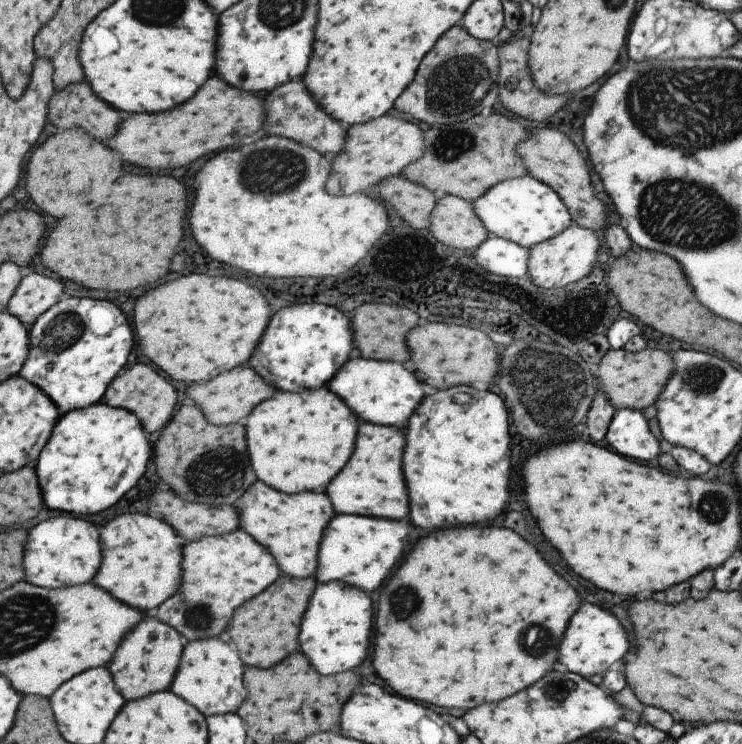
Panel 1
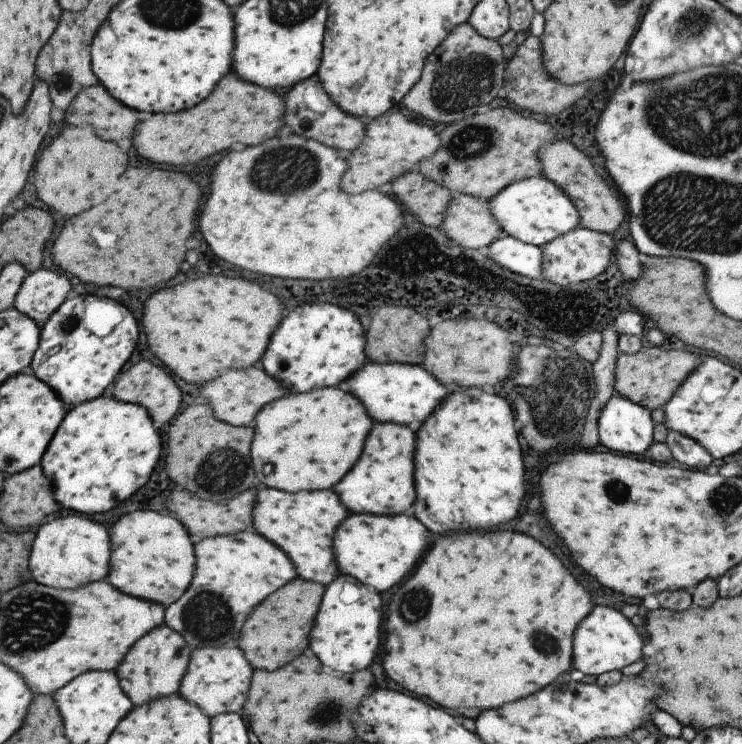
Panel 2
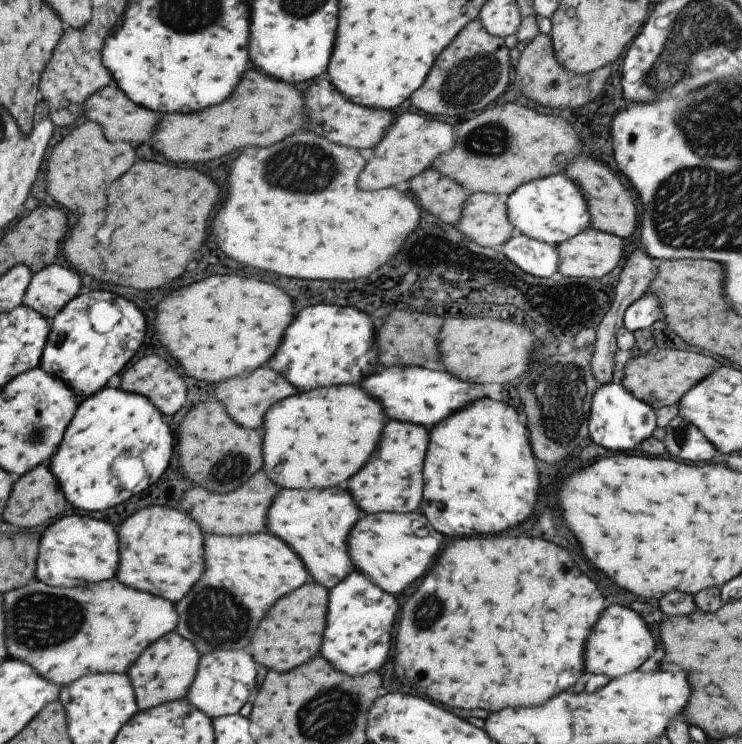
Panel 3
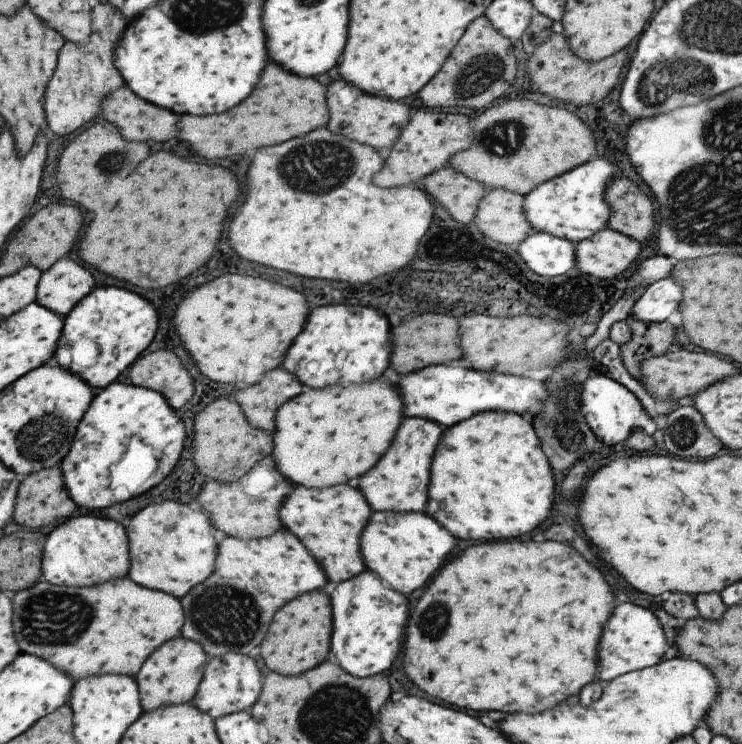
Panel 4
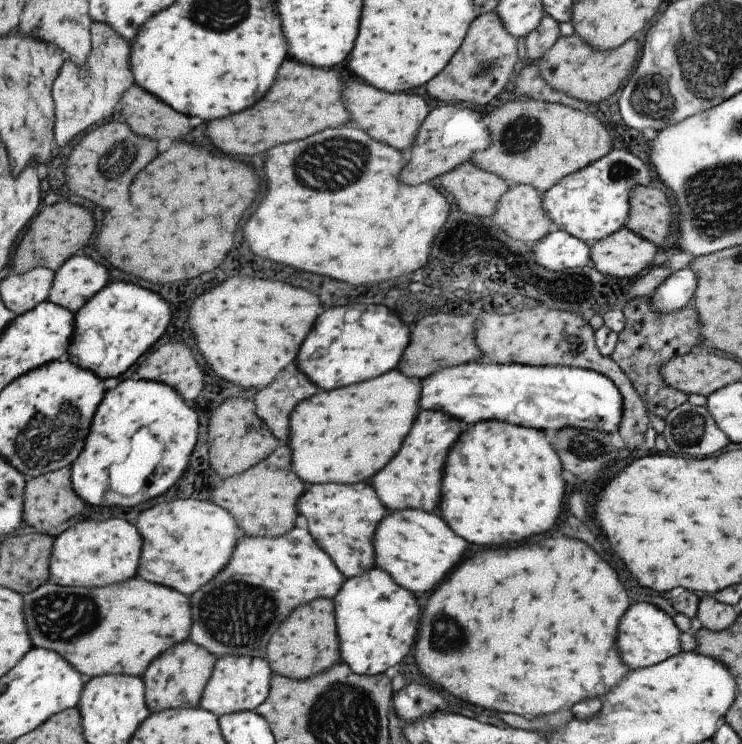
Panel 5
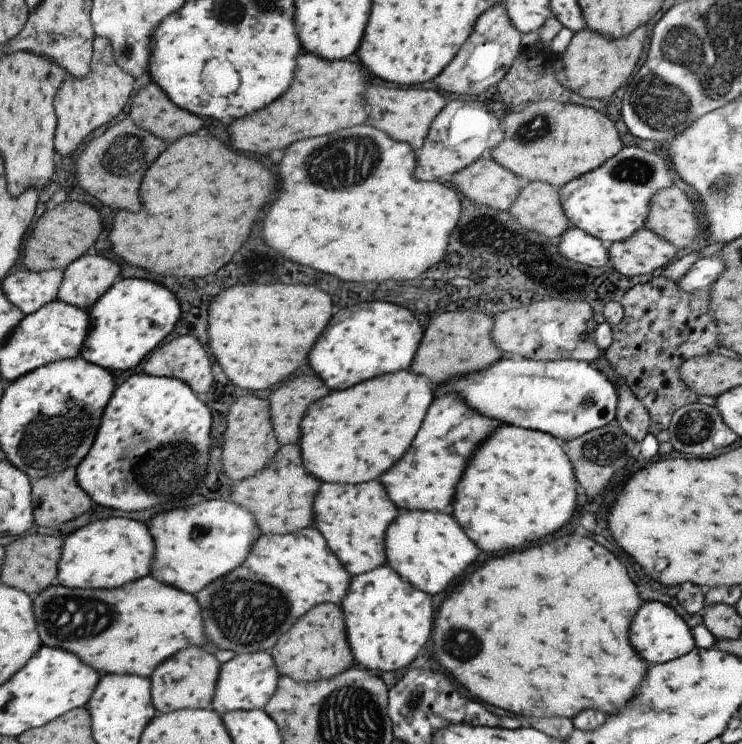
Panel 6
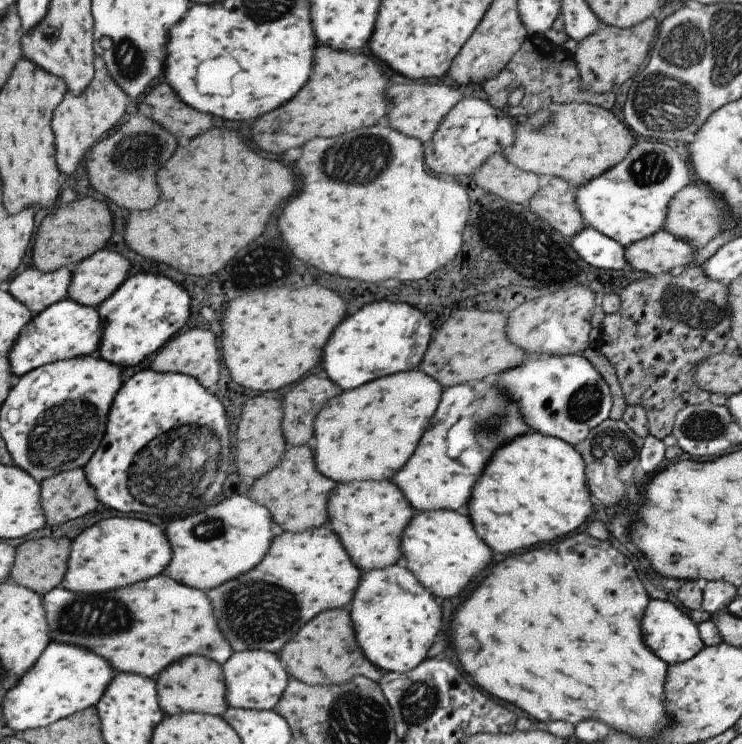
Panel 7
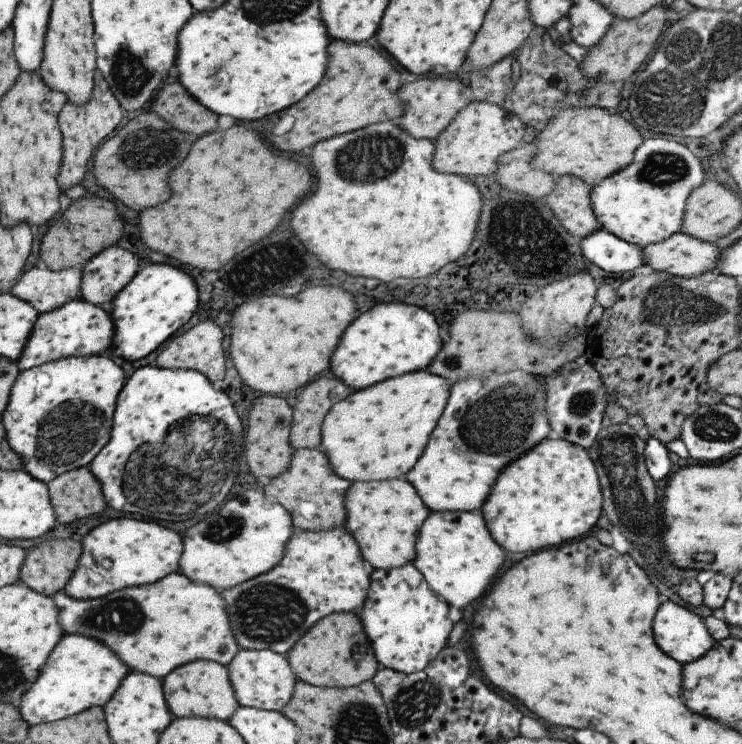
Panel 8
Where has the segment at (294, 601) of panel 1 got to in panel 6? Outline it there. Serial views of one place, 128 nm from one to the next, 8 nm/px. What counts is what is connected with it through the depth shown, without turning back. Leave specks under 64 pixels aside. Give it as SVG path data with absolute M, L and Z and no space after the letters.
M333 603L317 604L305 612L285 634L279 636L269 654L277 672L297 682L326 679L353 666L341 610Z

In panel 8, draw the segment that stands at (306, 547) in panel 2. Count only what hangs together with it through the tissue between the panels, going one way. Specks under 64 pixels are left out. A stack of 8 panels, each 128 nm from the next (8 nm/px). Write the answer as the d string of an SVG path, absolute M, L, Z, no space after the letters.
M405 479L352 482L342 502L345 508L343 528L355 541L367 566L387 570L412 561L415 535L429 510Z

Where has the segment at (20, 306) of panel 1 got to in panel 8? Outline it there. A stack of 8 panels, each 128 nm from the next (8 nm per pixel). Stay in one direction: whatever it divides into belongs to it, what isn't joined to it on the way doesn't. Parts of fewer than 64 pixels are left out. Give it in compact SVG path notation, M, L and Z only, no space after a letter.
M119 247L104 248L81 268L79 299L93 306L107 307L138 270L130 252Z

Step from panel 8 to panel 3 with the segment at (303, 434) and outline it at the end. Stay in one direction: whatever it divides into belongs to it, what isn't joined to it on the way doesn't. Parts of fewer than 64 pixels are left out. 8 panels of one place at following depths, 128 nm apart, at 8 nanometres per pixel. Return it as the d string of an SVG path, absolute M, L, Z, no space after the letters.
M261 366L257 370L253 370L247 376L235 376L229 380L219 382L213 390L213 396L210 399L217 398L216 401L223 404L225 412L229 414L229 418L233 420L238 426L245 429L261 430L264 424L265 412L269 410L269 406L273 402L279 402L289 396L298 393L281 374L273 372L271 368Z

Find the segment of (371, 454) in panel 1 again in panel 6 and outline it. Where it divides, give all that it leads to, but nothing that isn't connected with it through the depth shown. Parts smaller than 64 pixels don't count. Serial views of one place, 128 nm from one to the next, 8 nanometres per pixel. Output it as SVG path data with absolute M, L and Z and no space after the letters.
M451 394L435 398L426 412L409 450L379 476L379 484L397 508L443 513L443 510L449 510L453 488L473 454L473 448L500 423L469 410L461 399Z

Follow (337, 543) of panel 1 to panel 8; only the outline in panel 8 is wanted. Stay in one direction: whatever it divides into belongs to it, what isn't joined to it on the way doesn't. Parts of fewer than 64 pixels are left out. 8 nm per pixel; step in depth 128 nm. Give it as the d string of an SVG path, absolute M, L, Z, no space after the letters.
M433 511L425 517L417 529L414 540L414 557L410 562L422 575L431 592L453 608L465 608L467 604L479 600L481 594L487 592L491 582L495 580L501 564L503 549L489 538L479 511Z

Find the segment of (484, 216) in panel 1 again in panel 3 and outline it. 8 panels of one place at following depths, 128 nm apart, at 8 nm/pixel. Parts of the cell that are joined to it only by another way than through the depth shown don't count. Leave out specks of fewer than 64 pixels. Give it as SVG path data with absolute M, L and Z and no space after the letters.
M565 174L547 176L521 184L504 198L509 224L515 232L548 244L561 244L590 227L587 202L579 186Z

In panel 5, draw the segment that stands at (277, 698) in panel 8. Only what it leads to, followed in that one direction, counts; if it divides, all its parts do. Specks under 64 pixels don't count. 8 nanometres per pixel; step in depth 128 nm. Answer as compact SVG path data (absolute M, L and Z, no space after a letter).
M237 655L218 657L203 687L198 706L216 717L237 711L253 711L262 700L265 700L272 674L263 658Z

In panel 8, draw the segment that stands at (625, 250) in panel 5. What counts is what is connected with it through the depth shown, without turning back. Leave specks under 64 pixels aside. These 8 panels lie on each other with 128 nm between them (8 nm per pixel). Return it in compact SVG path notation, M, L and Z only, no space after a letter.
M679 232L640 250L644 264L651 270L681 278L713 270L720 252L714 244Z

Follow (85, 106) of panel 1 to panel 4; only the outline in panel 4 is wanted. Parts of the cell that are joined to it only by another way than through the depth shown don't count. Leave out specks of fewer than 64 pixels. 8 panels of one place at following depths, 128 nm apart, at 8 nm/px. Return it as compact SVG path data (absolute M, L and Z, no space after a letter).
M125 84L109 91L100 100L98 107L101 116L118 130L123 140L143 140L143 142L155 140L155 142L163 142L163 140L169 140L169 138L175 136L175 124L177 124L175 114L141 100Z

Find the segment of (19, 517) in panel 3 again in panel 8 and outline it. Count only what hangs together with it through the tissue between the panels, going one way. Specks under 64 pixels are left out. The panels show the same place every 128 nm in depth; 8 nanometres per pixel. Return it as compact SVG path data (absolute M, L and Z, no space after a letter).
M79 467L46 482L48 500L59 524L99 514L105 501L98 480L88 467Z

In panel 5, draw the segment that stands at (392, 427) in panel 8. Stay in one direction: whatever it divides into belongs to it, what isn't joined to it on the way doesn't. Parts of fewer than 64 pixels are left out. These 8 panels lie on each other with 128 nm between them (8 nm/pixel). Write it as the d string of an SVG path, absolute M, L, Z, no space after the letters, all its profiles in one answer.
M389 370L373 380L345 386L341 390L319 390L311 398L297 404L297 408L288 414L288 437L285 444L291 450L291 468L305 485L343 482L355 484L371 478L391 456L397 452L405 432L409 432L413 416L417 414L419 382L409 380L397 370Z

